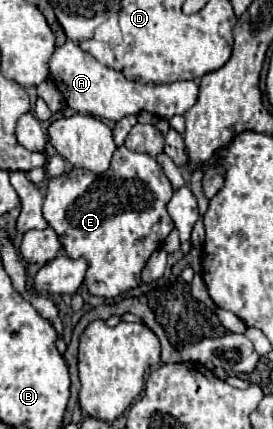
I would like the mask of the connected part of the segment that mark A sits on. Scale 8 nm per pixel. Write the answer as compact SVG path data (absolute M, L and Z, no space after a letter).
M69 39L61 47L55 47L49 61L49 71L51 81L61 91L67 107L77 113L89 113L107 121L119 121L127 115L139 115L141 111L171 119L189 111L199 95L199 87L195 81L175 81L169 85L143 85L137 81L129 81L123 73L99 63L95 57L91 57L91 53L83 51Z

